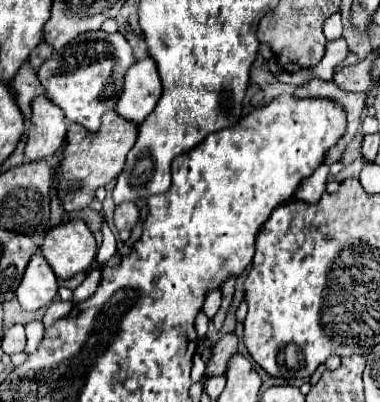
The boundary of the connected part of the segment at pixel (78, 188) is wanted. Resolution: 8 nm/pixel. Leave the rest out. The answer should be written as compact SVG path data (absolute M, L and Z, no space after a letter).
M116 111L104 113L102 125L96 133L88 133L84 127L80 127L76 123L68 123L66 143L64 143L64 151L62 151L60 169L58 169L58 187L56 187L58 199L62 201L62 207L66 213L88 207L94 199L96 189L120 175L126 155L134 147L136 137L138 137L138 127L134 123L118 117Z

